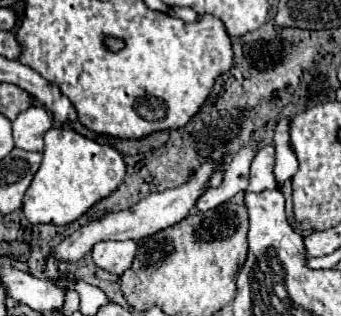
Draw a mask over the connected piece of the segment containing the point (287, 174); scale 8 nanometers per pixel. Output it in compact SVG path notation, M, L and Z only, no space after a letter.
M280 119L274 135L274 145L276 145L276 181L282 185L286 179L294 177L298 171L298 159L290 147L290 137L288 137L288 121Z

